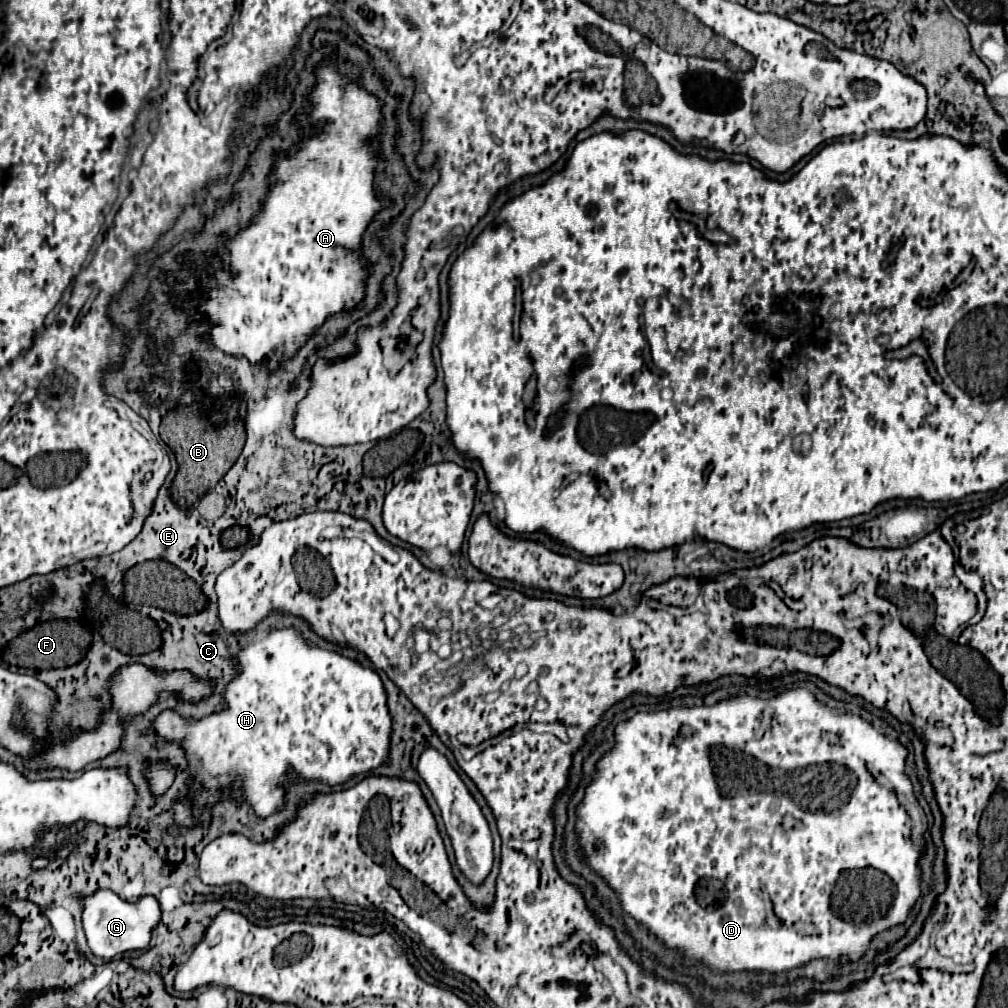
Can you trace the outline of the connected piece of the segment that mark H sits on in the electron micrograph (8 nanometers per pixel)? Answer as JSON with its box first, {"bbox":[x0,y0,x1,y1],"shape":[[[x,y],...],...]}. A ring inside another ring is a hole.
{"bbox":[153,629,391,825],"shape":[[[293,629],[273,631],[265,639],[251,643],[239,651],[239,663],[243,665],[243,673],[225,693],[229,705],[225,711],[193,723],[181,719],[173,711],[165,711],[153,721],[159,735],[175,739],[187,749],[197,777],[205,783],[205,793],[197,797],[195,809],[191,809],[187,801],[175,805],[177,825],[207,825],[209,805],[219,797],[219,785],[233,785],[239,799],[249,801],[259,817],[267,817],[283,803],[283,791],[279,785],[289,765],[303,779],[321,779],[329,785],[337,785],[345,783],[355,773],[367,773],[387,761],[391,717],[387,711],[383,683],[373,669],[367,669],[335,651],[309,647]],[[203,805],[207,805],[205,811],[201,811]]]}

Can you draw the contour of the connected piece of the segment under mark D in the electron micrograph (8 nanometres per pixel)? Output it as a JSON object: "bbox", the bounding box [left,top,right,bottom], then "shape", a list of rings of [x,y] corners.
{"bbox":[577,689,925,973],"shape":[[[791,689],[769,701],[737,697],[721,701],[713,707],[673,707],[659,713],[637,713],[633,719],[617,725],[615,741],[615,749],[599,761],[597,777],[585,789],[585,799],[577,809],[577,833],[583,845],[583,855],[591,869],[607,879],[619,893],[623,911],[647,925],[667,947],[679,949],[687,963],[705,961],[717,971],[759,969],[767,973],[781,973],[783,969],[799,967],[815,957],[827,957],[835,963],[845,959],[855,961],[863,957],[867,943],[875,933],[903,923],[909,909],[919,899],[921,889],[917,859],[925,843],[925,815],[915,801],[911,781],[903,771],[907,749],[899,741],[881,735],[859,715],[831,711],[807,689]]]}

